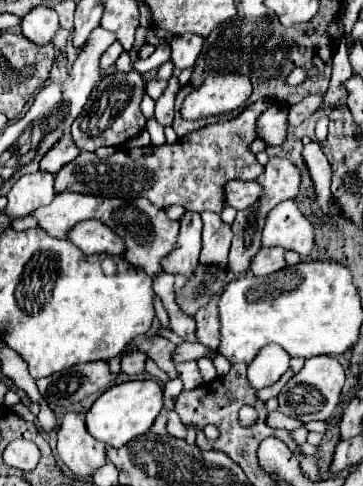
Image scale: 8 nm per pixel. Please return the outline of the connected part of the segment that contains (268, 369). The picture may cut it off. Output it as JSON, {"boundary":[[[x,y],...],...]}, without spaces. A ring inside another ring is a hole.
{"boundary":[[[265,345],[247,365],[247,379],[255,389],[273,385],[289,369],[289,353],[279,345]]]}

